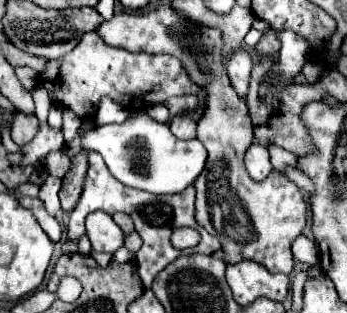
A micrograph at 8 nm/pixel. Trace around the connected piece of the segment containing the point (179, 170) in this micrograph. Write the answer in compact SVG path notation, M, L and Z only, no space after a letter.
M147 111L133 113L121 125L101 125L81 133L81 147L85 151L97 151L111 175L123 185L143 189L155 195L181 193L199 177L205 167L207 151L199 139L177 139L167 123L159 123L147 115Z

